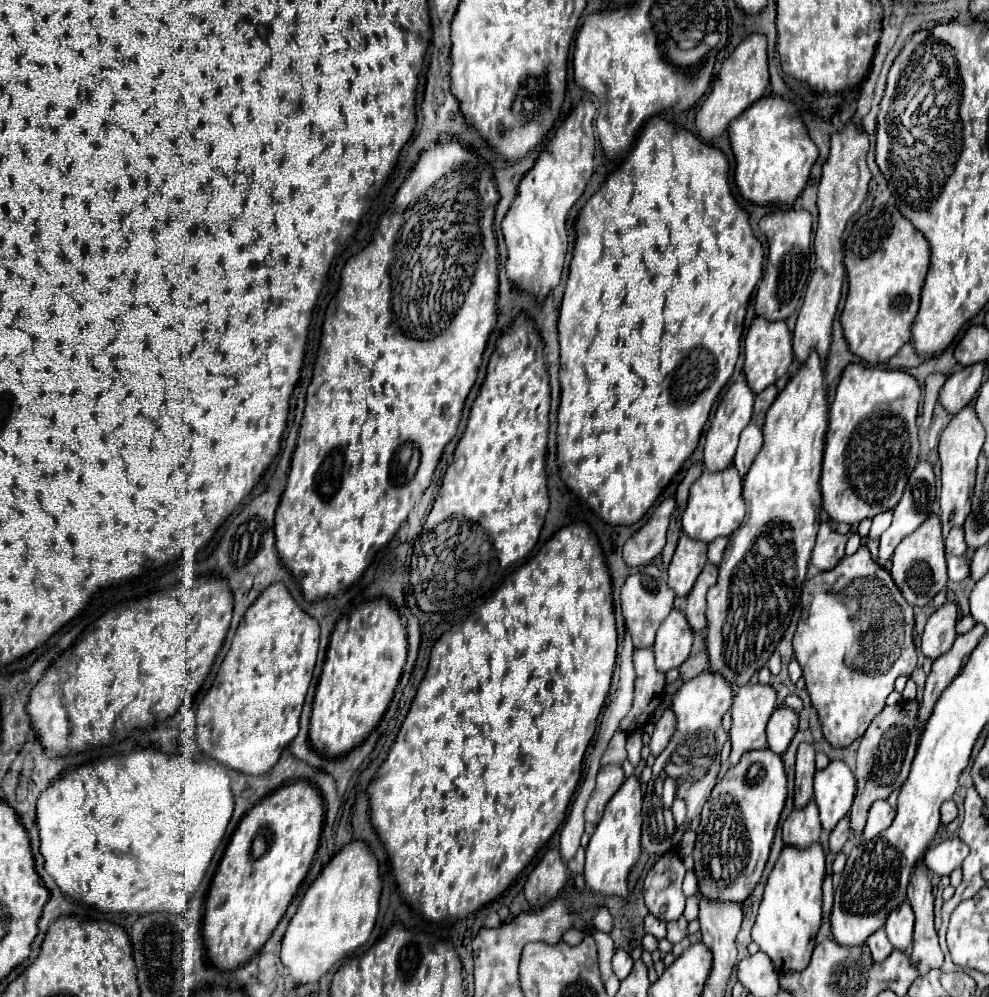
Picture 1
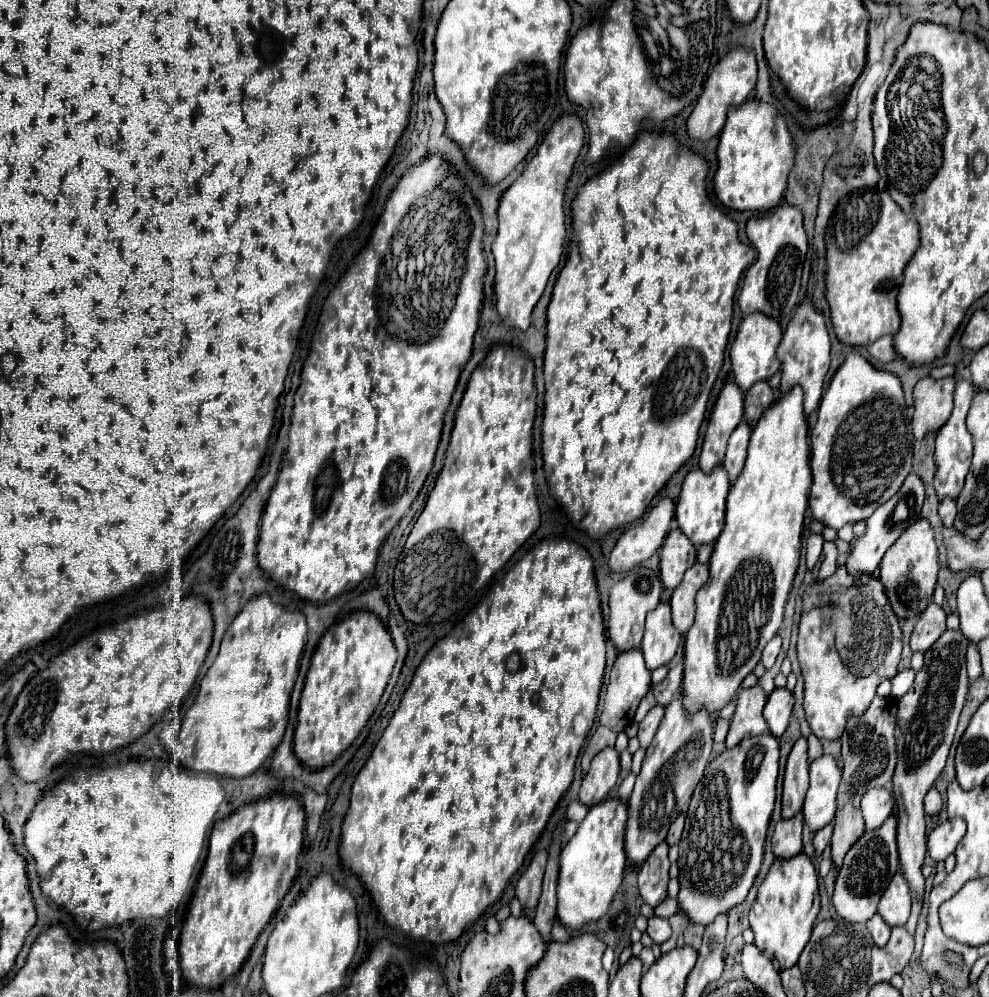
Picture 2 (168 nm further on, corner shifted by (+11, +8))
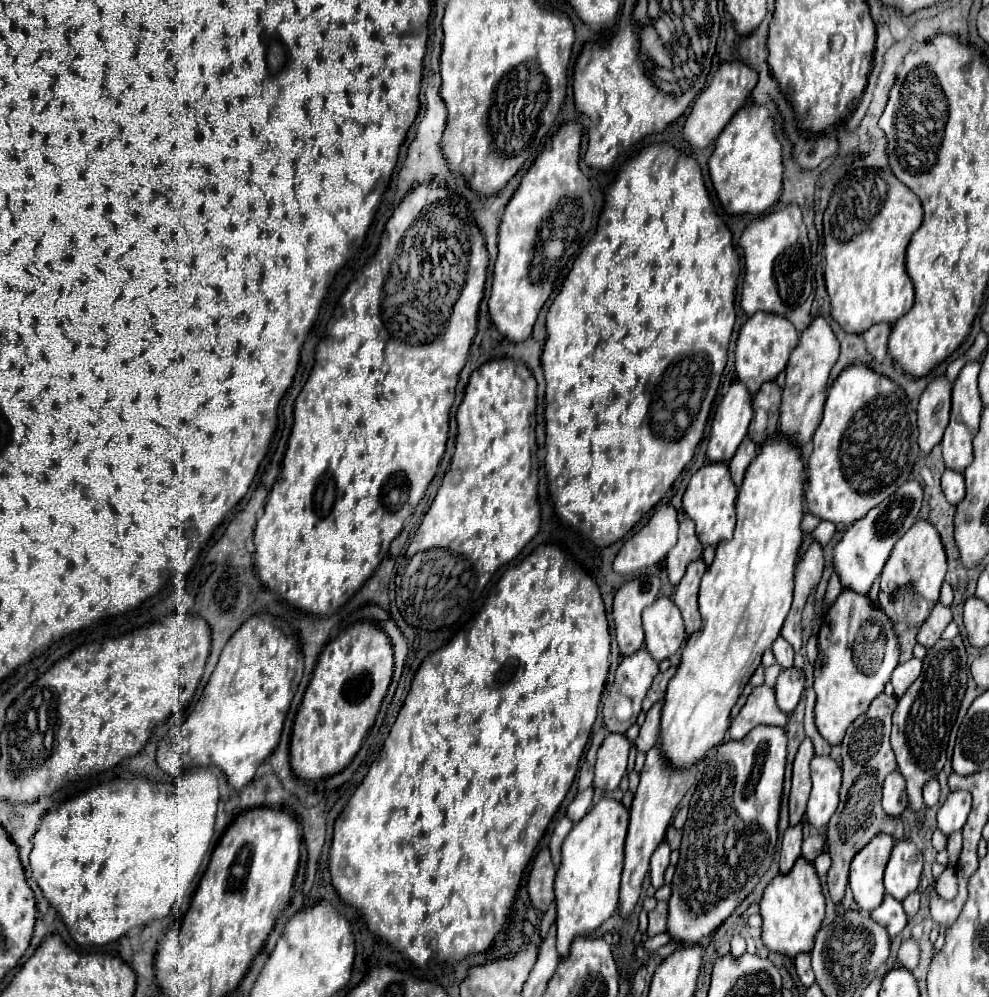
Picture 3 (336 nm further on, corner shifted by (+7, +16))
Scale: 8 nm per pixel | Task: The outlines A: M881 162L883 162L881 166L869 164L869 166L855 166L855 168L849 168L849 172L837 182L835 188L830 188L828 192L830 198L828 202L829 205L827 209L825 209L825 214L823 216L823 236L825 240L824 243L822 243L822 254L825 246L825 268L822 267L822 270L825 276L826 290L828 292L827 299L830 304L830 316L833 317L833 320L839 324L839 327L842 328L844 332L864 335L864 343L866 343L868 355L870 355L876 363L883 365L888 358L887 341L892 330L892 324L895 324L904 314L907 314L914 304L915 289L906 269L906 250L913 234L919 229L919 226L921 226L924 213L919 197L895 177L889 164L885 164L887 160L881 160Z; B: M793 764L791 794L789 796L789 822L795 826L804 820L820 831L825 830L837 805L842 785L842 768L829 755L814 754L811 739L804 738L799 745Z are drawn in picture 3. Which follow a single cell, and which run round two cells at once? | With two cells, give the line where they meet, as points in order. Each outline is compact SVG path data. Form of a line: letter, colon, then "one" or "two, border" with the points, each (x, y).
A: two, border (891, 325), (885, 322), (874, 323), (864, 334)
B: two, border (815, 754), (809, 763), (811, 789), (803, 815), (805, 819)

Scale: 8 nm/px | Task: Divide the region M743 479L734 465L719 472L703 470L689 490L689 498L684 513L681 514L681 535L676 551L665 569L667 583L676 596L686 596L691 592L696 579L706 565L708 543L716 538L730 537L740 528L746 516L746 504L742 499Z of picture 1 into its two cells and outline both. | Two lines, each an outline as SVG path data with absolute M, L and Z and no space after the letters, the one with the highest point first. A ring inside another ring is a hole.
M734 465L719 472L703 470L689 490L684 513L681 514L681 531L692 540L713 542L716 538L730 537L740 528L746 516L746 504L742 499L743 479Z
M681 533L674 555L665 569L667 583L676 596L686 596L691 592L696 579L706 565L708 543L692 540L686 534Z

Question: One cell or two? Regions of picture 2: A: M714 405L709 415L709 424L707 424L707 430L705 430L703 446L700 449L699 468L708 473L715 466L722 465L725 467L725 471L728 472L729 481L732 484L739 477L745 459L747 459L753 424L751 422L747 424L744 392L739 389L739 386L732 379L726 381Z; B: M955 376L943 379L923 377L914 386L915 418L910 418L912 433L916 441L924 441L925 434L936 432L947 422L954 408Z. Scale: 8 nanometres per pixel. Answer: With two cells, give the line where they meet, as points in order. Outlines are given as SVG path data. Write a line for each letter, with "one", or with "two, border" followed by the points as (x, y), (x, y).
A: two, border (745, 418), (728, 435), (722, 464)
B: one

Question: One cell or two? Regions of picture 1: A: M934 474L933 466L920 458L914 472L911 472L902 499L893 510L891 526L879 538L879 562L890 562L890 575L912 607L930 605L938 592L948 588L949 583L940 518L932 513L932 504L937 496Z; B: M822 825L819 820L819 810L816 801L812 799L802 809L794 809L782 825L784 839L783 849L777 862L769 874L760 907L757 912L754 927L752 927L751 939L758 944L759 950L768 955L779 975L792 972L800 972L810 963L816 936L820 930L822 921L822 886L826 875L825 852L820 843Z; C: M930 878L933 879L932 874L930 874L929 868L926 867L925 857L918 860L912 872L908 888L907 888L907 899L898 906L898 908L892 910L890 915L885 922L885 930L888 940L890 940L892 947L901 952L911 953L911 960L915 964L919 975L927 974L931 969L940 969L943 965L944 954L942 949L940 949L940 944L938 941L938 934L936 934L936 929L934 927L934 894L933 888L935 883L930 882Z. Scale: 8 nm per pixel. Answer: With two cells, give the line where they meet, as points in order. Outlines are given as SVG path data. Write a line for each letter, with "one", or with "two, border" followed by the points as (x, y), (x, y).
A: two, border (932, 514), (895, 547), (890, 561)
B: two, border (819, 841), (801, 849), (794, 845), (785, 845)
C: two, border (907, 899), (914, 914), (910, 951)

